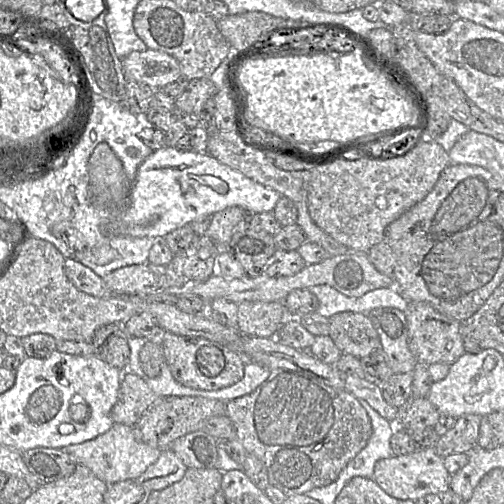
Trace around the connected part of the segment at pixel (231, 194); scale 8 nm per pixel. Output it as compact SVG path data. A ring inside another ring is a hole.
M163 147L139 166L126 209L105 224L105 234L136 238L164 238L171 231L229 207L257 214L273 212L282 195L220 163L208 153Z

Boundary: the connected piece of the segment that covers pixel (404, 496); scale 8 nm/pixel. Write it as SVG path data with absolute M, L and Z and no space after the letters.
M415 450L402 456L379 460L374 467L373 480L389 496L399 500L418 501L429 494L441 495L450 489L450 473L443 464L443 458L434 450Z

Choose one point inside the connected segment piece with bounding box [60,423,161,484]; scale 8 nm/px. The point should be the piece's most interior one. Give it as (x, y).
(116, 455)

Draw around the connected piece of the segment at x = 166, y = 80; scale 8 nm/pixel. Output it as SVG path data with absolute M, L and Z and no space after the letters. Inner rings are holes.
M151 49L131 52L122 59L122 68L126 82L136 81L153 89L161 89L182 77L174 57Z

